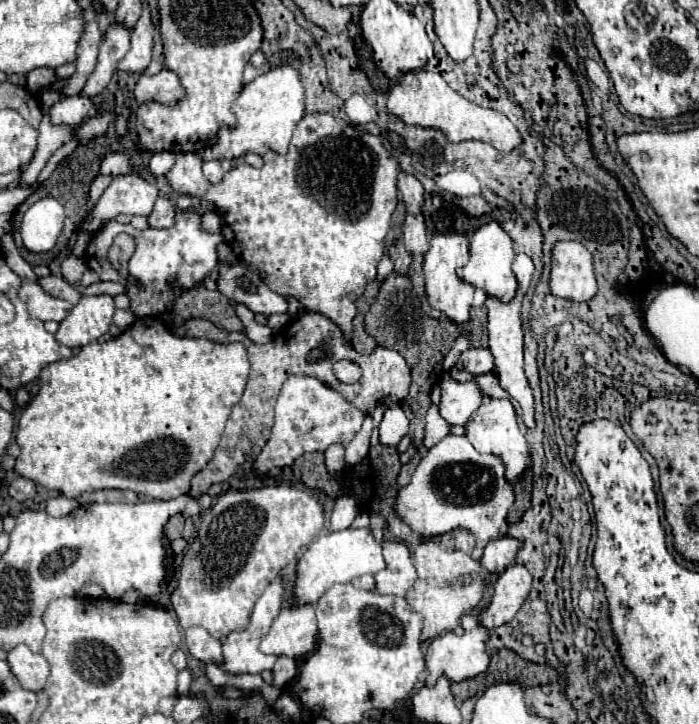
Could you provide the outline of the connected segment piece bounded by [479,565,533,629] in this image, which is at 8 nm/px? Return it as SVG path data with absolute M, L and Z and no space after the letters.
M509 565L495 581L495 591L489 607L481 615L481 625L485 629L495 629L509 623L531 591L533 577L523 565Z

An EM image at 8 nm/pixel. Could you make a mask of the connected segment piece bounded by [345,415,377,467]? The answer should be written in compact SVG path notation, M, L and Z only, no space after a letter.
M371 415L365 417L365 423L361 427L361 431L353 437L353 441L347 445L347 451L345 451L345 461L347 465L357 465L369 451L369 435L373 433L373 427L377 427L377 423L373 421Z

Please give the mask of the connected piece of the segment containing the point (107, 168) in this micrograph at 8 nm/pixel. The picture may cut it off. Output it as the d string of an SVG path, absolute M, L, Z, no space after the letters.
M109 153L103 161L101 161L101 175L127 175L131 171L130 159L123 153Z

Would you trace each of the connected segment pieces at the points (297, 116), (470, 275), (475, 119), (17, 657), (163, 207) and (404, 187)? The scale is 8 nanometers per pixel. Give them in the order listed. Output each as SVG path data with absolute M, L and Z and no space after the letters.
M281 65L279 69L269 69L255 81L247 83L233 103L233 113L237 117L235 127L219 127L217 143L213 147L205 147L199 151L201 161L223 161L223 159L239 159L247 153L265 155L267 151L287 153L287 147L291 143L293 129L301 121L305 113L303 105L303 85L299 81L297 69L291 65Z
M491 221L483 227L479 227L471 241L469 241L469 263L457 271L457 277L473 287L479 287L483 289L487 295L491 297L497 297L499 301L503 303L509 303L513 297L515 297L515 291L517 291L517 279L511 271L511 265L513 265L513 259L515 259L515 253L513 253L513 241L511 237L501 229L499 223Z
M419 69L419 71L409 71L399 75L397 85L389 91L389 97L387 97L387 111L395 115L397 119L401 119L405 125L439 129L447 135L451 143L477 139L477 141L493 145L497 151L503 151L503 153L509 153L521 145L519 131L503 113L485 109L467 101L457 91L453 91L439 73Z
M17 645L15 649L9 651L7 663L13 675L17 675L21 687L25 687L27 691L39 693L45 687L45 681L49 677L49 663L45 661L43 655L33 653L25 645Z
M157 197L157 203L147 219L149 219L151 227L173 227L175 207L171 205L171 201L167 197Z
M401 173L397 189L399 189L399 197L401 197L401 203L405 205L407 213L417 215L423 205L423 185L419 183L419 179L413 175Z

